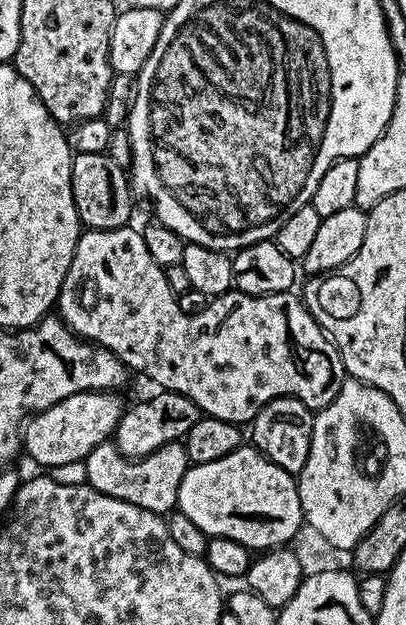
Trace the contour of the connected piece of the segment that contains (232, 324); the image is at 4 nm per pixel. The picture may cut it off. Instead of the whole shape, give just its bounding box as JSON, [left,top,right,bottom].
[58,227,346,426]

